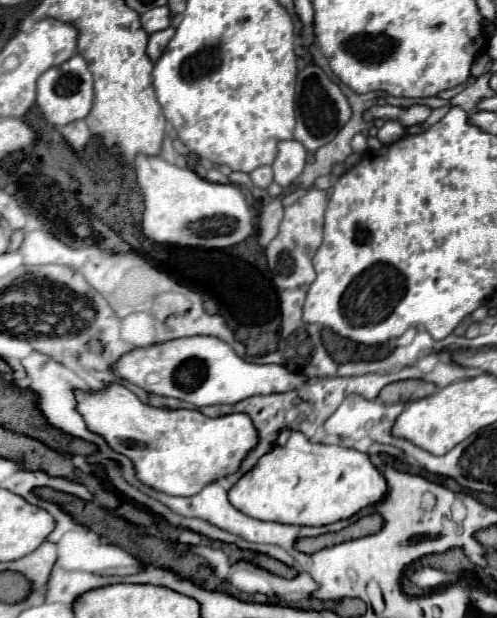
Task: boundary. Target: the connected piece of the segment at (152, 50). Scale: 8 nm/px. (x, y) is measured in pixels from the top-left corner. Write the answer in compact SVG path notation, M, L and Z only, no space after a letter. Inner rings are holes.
M166 28L166 30L160 30L160 32L154 32L150 38L148 38L148 48L146 48L146 54L152 62L158 60L158 56L164 52L168 40L174 36L174 28Z

